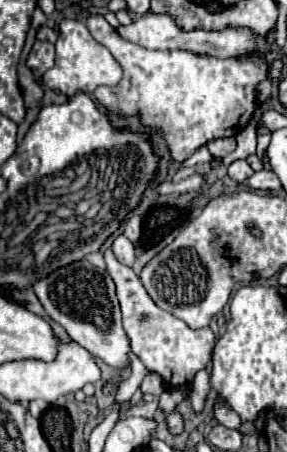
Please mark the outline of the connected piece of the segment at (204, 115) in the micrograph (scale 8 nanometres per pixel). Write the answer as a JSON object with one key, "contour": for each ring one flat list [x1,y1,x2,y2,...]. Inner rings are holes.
{"contour":[[89,16,85,24,87,24,91,36,93,36,99,44,107,46,109,52,113,54,113,58,115,58,115,60,121,64,121,68,123,68,123,80,121,80,117,86,113,86,113,88,109,88,109,86,101,86,101,88,97,88,97,90,93,92,93,96,99,100,99,104,103,104,103,106,105,106,107,110,111,110,111,112,119,112,119,114,123,114,123,116,141,114,141,120,143,120,145,126,161,126,161,128,165,130,165,138,167,138,167,144,169,144,169,148,171,148,171,156,173,156,175,162,185,162,185,160,187,160,197,148,205,146,207,142,217,140,217,138,235,136,239,130,243,130,243,128,249,124,249,120,251,120,251,116,253,116,253,110,255,110,255,94,257,94,257,92,255,92,255,86,257,86,261,80,267,78,267,72,265,72,265,70,267,70,267,64,265,64,263,56,257,54,257,56,241,56,241,58,219,60,219,58,213,58,213,56,193,54,193,52,185,52,185,50,165,50,165,52,159,52,159,50,147,50,147,48,141,48,141,46,137,46,137,44,133,44,133,42,121,38,121,36,117,34,117,30,115,30,113,26,109,26,109,22,107,22,103,16],[129,50,145,50,145,66,143,66,143,62,129,62]]}

